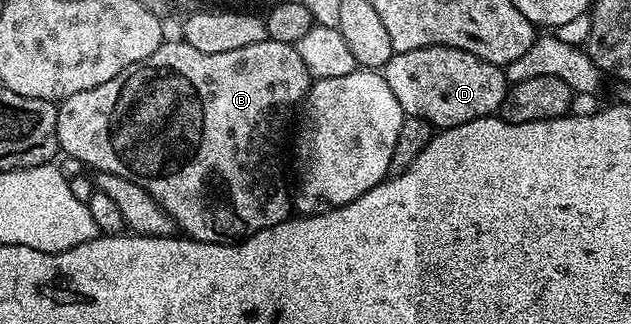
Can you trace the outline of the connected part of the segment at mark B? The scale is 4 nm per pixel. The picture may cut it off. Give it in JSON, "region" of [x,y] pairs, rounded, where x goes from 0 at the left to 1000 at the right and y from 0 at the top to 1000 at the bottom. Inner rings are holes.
{"region":[[[426,117],[412,130],[399,130],[399,142],[385,142],[380,154],[361,154],[355,167],[323,167],[323,154],[311,154],[311,142],[293,130],[269,136],[260,130],[235,179],[190,216],[184,241],[152,265],[146,278],[127,278],[127,290],[114,290],[106,309],[90,324],[89,426],[94,460],[103,478],[124,488],[138,522],[149,519],[151,534],[170,531],[190,537],[190,549],[203,549],[203,562],[216,562],[250,633],[268,660],[277,694],[288,704],[303,741],[322,741],[325,753],[355,753],[376,747],[388,731],[403,728],[412,710],[429,704],[455,676],[463,654],[463,605],[453,596],[453,568],[447,559],[447,531],[441,522],[441,494],[434,478],[441,469],[441,444],[434,429],[441,420],[441,392],[453,358],[453,343],[468,321],[480,318],[491,281],[494,231],[475,179],[468,139],[437,130]]]}

